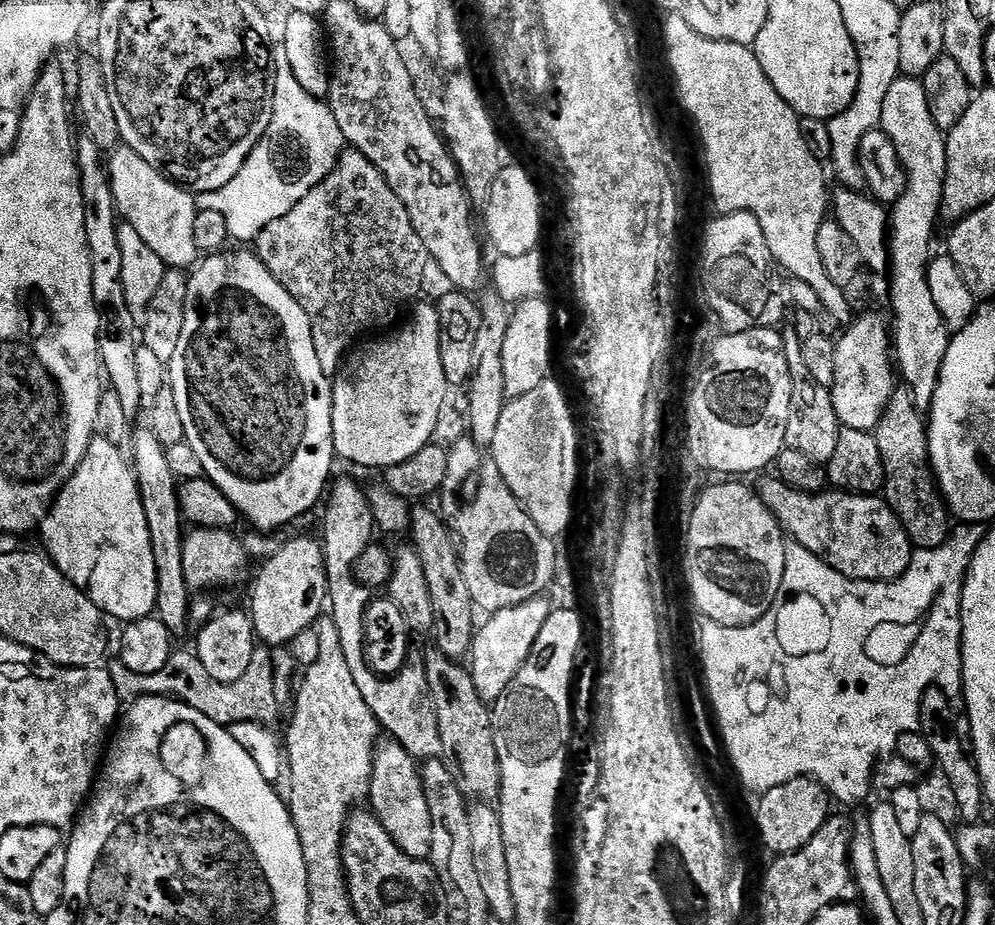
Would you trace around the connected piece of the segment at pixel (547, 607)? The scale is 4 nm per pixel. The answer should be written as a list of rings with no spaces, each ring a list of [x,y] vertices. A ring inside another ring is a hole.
[[[547,595],[535,596],[521,604],[506,607],[493,612],[488,621],[481,623],[472,639],[470,653],[470,671],[474,678],[474,686],[478,686],[478,694],[486,702],[494,702],[514,682],[514,674],[522,670],[528,661],[530,650],[534,650],[534,642],[538,642],[538,634],[542,634],[542,626],[546,626],[546,618],[554,611],[554,604],[548,601]]]

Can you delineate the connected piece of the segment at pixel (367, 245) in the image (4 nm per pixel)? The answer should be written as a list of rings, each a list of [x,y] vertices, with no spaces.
[[[355,150],[344,151],[334,170],[330,170],[322,183],[314,186],[290,214],[282,214],[282,218],[270,222],[270,226],[256,235],[254,252],[266,270],[270,270],[276,281],[299,302],[302,310],[306,310],[318,363],[329,378],[339,372],[346,353],[357,343],[355,340],[359,336],[366,335],[375,324],[382,323],[403,304],[411,305],[417,299],[415,296],[423,293],[422,270],[426,270],[426,262],[430,259],[398,194],[390,190],[378,166]]]

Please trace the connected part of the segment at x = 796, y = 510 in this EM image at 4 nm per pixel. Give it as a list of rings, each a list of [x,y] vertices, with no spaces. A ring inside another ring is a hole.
[[[779,478],[762,481],[760,488],[758,487],[758,495],[760,501],[769,508],[778,523],[780,523],[781,528],[784,529],[785,533],[787,533],[795,543],[806,546],[806,550],[810,550],[810,554],[822,558],[831,568],[838,570],[842,574],[846,574],[851,580],[896,580],[910,566],[914,551],[912,539],[906,534],[906,530],[902,526],[902,522],[894,514],[894,510],[879,495],[861,496],[855,492],[842,492],[839,490],[825,490],[819,494],[814,492],[800,492],[797,488],[790,487]]]

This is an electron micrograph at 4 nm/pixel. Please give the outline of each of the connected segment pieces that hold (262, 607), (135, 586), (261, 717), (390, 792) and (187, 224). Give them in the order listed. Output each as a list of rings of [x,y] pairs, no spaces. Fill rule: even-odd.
[[[296,536],[286,541],[261,566],[252,588],[250,615],[257,637],[274,648],[289,645],[296,634],[315,625],[325,611],[327,600],[327,568],[321,541],[311,540],[308,536]]]
[[[95,435],[78,466],[78,470],[56,495],[48,517],[40,521],[38,536],[44,539],[43,551],[55,562],[58,570],[78,590],[82,590],[98,606],[105,617],[112,616],[119,622],[141,620],[153,615],[158,598],[158,570],[154,566],[154,550],[150,550],[150,526],[146,526],[146,510],[142,510],[142,498],[138,490],[136,474],[131,463],[117,445]]]
[[[258,646],[254,650],[254,658],[250,658],[250,667],[238,682],[217,682],[210,678],[206,666],[196,656],[195,651],[173,651],[158,674],[134,674],[123,662],[116,658],[113,664],[107,665],[110,678],[114,682],[114,690],[122,702],[140,700],[144,696],[167,696],[189,704],[198,714],[206,714],[210,722],[218,722],[225,726],[234,724],[263,724],[275,725],[275,720],[282,712],[282,706],[274,695],[274,664],[272,662],[273,649],[268,646]]]
[[[384,738],[377,743],[367,799],[372,800],[370,811],[386,826],[386,834],[398,842],[402,854],[419,860],[431,857],[434,826],[430,826],[430,806],[426,806],[422,772],[416,759],[397,740]]]
[[[117,147],[111,156],[106,167],[108,179],[112,181],[112,197],[119,219],[134,226],[134,230],[138,230],[146,241],[146,246],[150,246],[150,250],[154,250],[154,254],[158,254],[169,269],[191,269],[198,260],[194,246],[194,218],[198,211],[196,196],[176,181],[169,180],[160,169],[150,166],[150,162],[146,162],[146,158],[139,156],[132,148]]]

